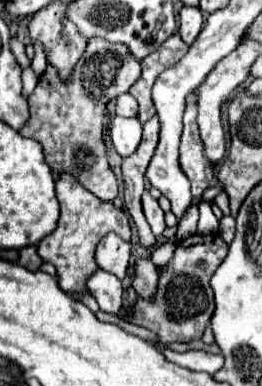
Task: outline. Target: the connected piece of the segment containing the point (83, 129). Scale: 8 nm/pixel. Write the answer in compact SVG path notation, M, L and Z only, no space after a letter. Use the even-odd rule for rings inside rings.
M91 38L75 72L71 74L71 84L63 84L55 68L47 66L41 74L37 88L31 94L31 118L25 128L19 130L21 136L33 138L43 146L45 160L55 174L67 172L75 180L105 202L113 202L119 194L117 178L107 164L107 152L103 144L103 122L105 106L111 98L127 92L133 82L141 76L141 64L127 52L125 44L111 44L109 40Z

